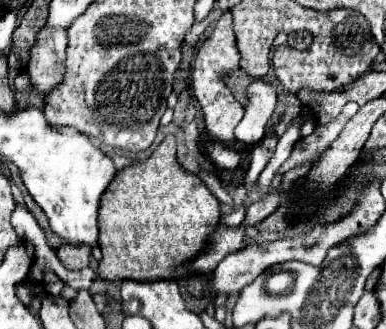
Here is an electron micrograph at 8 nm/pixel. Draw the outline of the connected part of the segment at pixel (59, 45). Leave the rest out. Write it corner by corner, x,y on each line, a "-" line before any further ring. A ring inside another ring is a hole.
41,28
37,32
27,72
31,76
31,86
43,92
43,96
47,96
63,80
65,48
67,48
67,32
63,28
57,30

